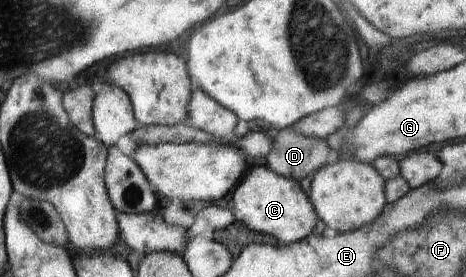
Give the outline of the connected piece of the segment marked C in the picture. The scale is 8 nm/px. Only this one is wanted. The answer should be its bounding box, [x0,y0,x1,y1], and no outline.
[232,163,318,245]

